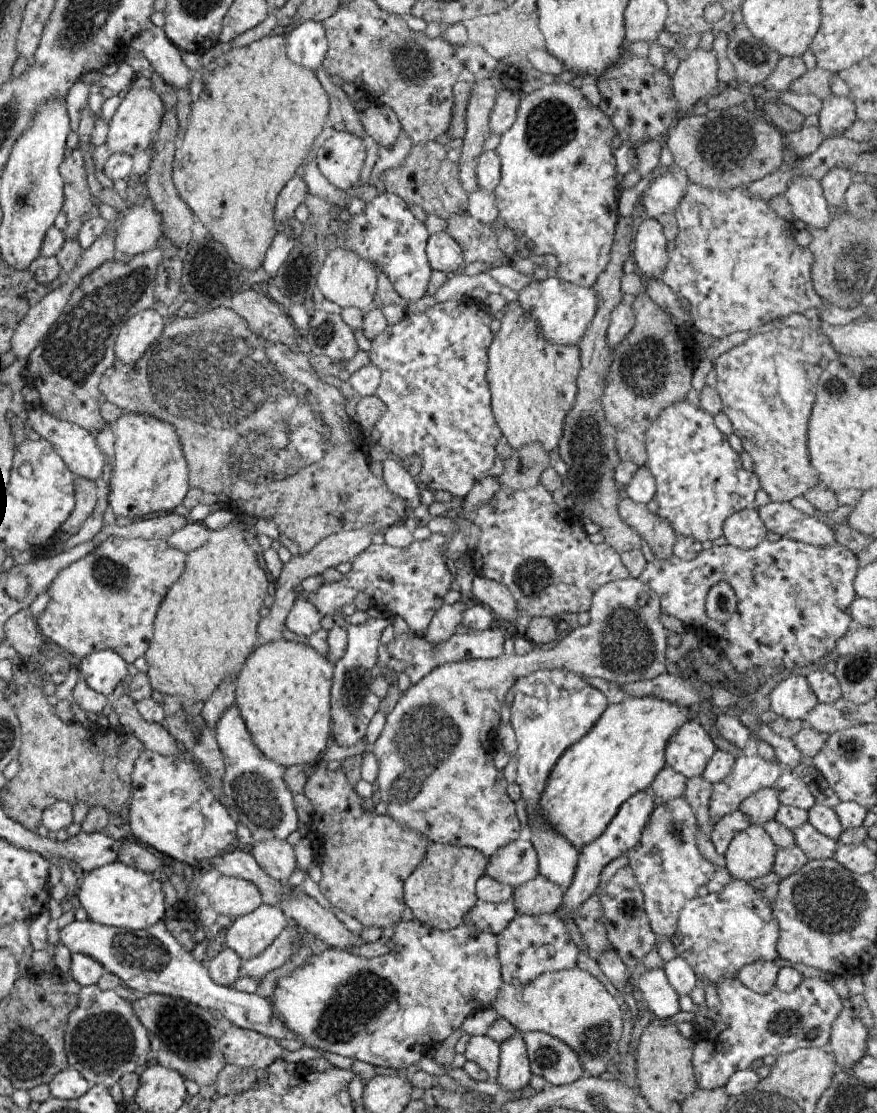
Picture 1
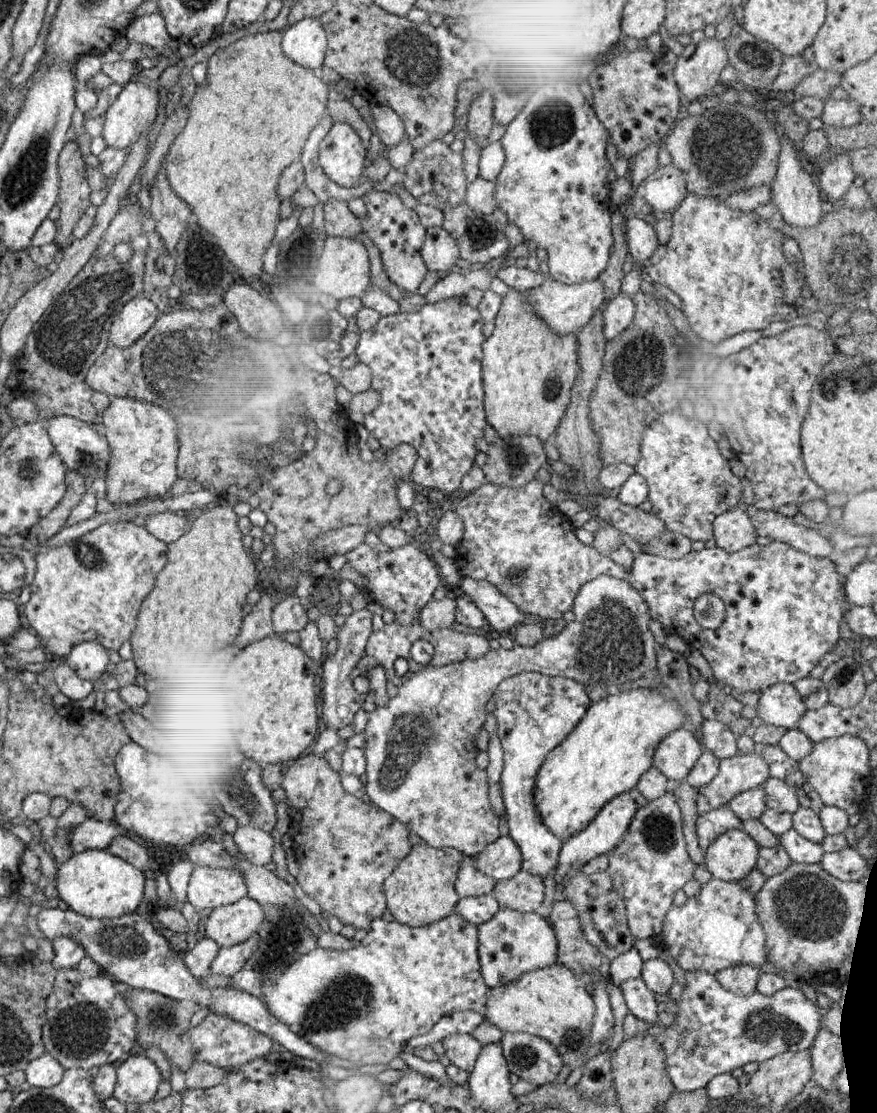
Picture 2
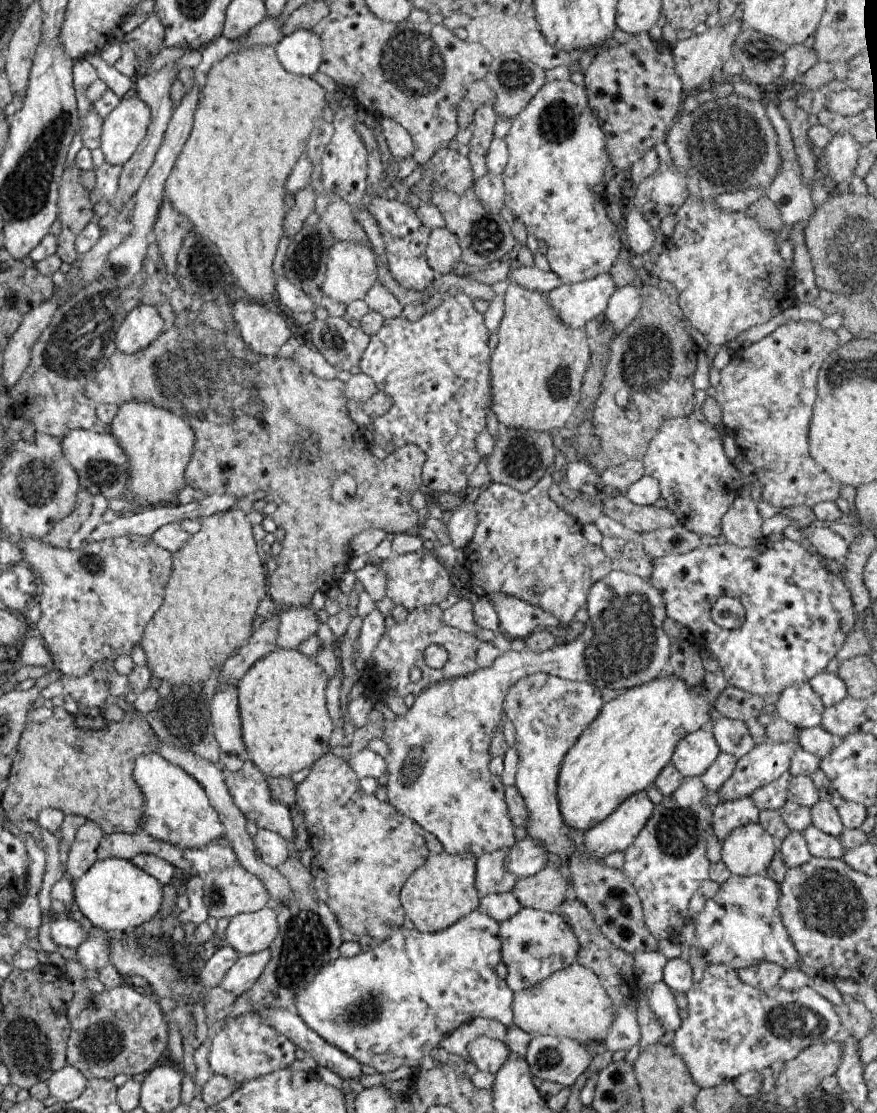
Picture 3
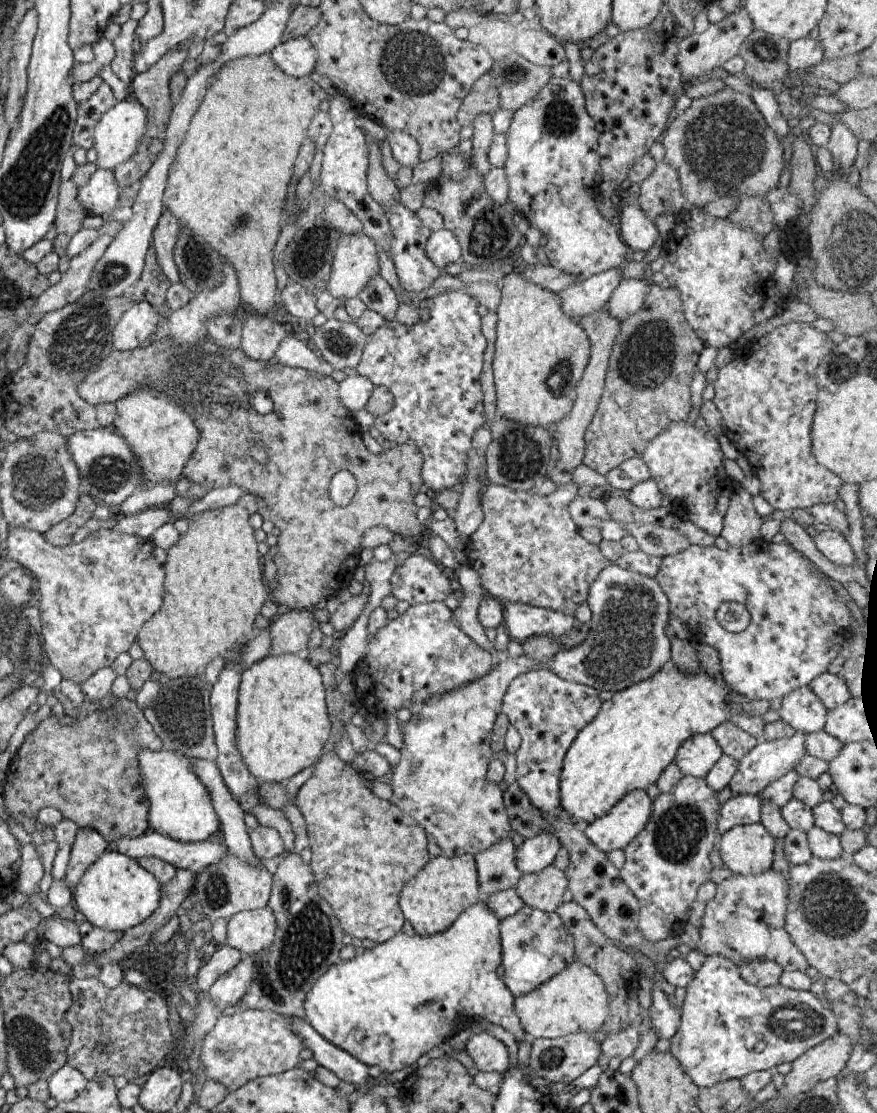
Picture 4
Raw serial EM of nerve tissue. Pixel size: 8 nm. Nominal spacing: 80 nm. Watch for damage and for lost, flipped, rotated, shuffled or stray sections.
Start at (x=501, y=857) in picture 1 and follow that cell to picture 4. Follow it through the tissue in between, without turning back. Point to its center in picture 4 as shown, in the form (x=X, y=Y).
(x=537, y=854)

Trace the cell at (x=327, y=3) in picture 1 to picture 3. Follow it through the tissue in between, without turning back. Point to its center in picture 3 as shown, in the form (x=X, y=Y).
(x=312, y=11)

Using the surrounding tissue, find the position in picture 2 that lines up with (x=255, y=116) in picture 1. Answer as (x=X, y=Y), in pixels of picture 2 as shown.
(x=254, y=108)

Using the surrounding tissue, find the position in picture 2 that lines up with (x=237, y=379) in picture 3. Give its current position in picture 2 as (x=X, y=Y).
(x=230, y=371)

